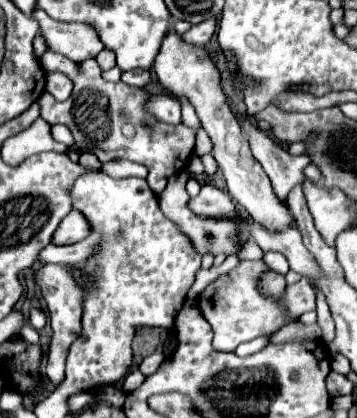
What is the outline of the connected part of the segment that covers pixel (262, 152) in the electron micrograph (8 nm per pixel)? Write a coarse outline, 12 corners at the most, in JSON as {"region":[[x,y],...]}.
{"region":[[246,114],[238,122],[276,196],[304,180],[310,156],[292,156]]}

